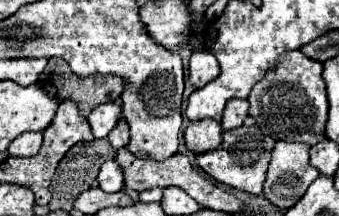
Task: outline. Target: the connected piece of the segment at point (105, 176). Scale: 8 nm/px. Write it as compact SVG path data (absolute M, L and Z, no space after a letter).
M114 160L104 162L104 166L100 168L100 174L98 174L98 184L104 192L118 192L124 188L122 170L120 170L120 166L116 166Z

